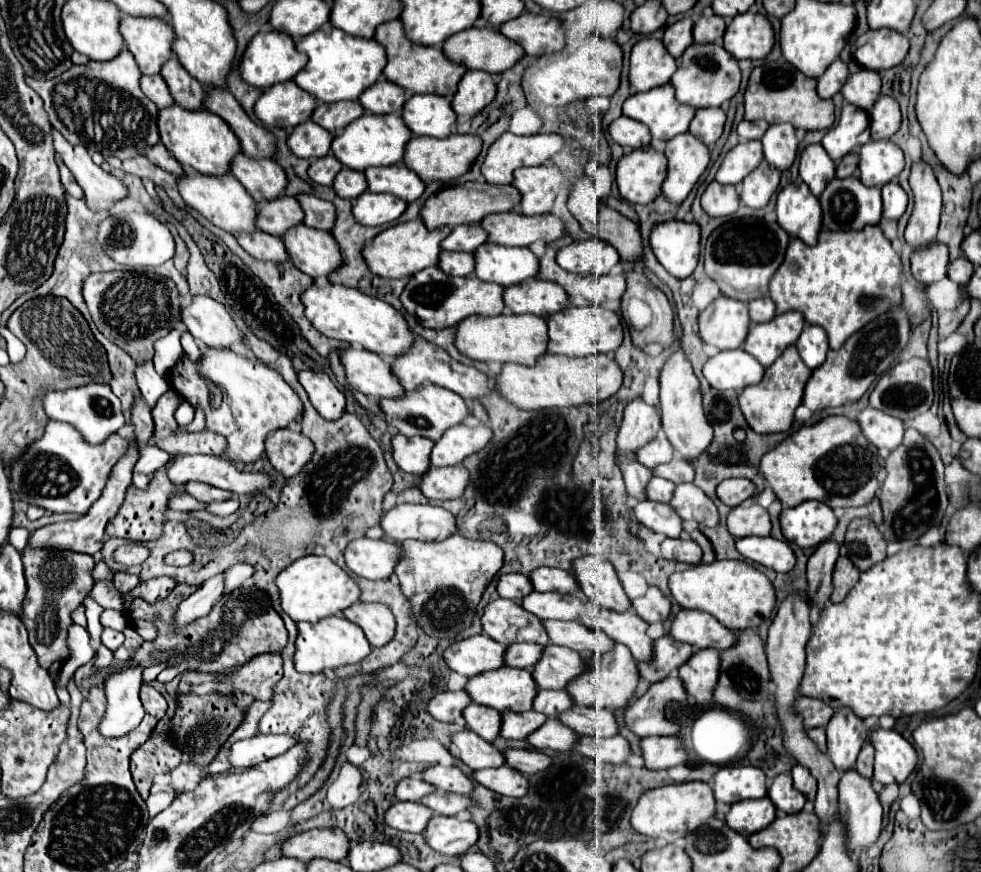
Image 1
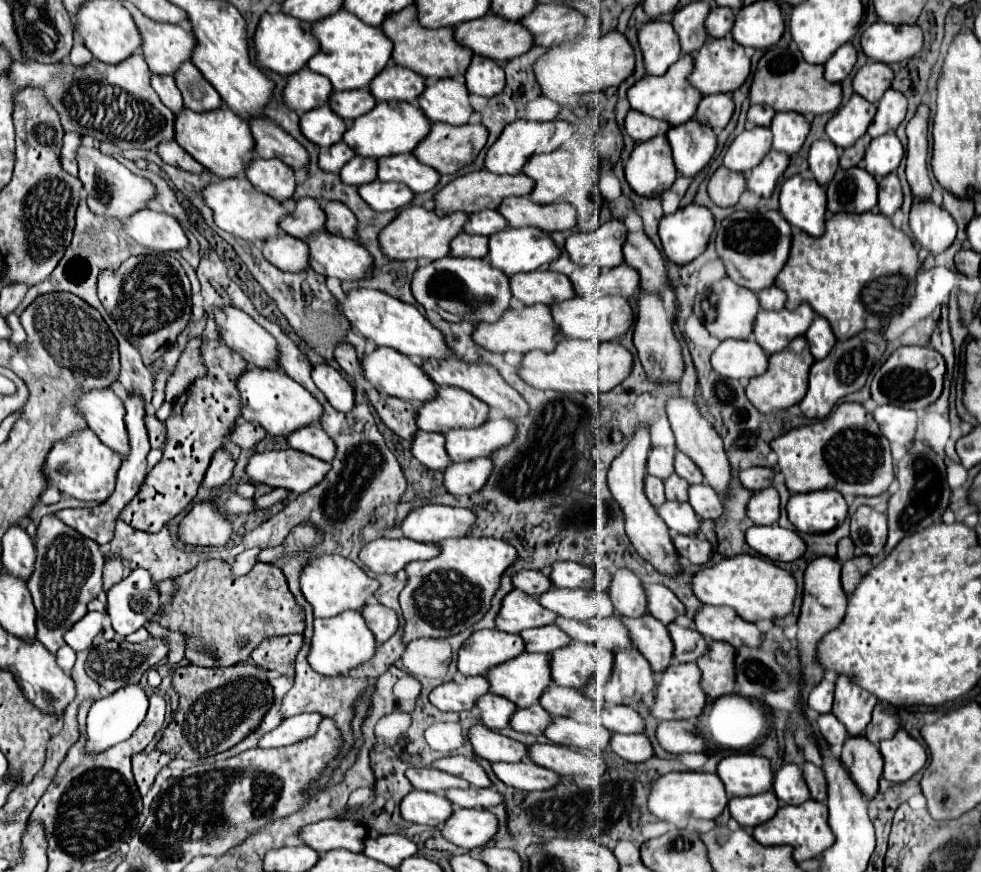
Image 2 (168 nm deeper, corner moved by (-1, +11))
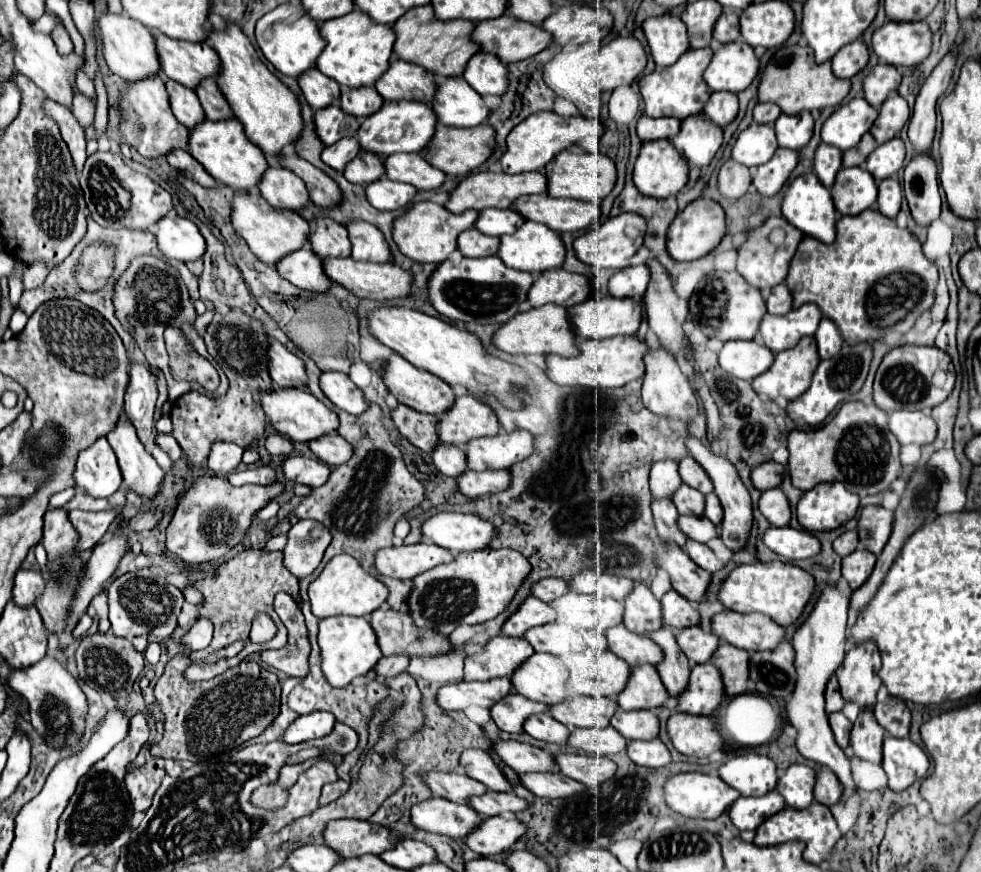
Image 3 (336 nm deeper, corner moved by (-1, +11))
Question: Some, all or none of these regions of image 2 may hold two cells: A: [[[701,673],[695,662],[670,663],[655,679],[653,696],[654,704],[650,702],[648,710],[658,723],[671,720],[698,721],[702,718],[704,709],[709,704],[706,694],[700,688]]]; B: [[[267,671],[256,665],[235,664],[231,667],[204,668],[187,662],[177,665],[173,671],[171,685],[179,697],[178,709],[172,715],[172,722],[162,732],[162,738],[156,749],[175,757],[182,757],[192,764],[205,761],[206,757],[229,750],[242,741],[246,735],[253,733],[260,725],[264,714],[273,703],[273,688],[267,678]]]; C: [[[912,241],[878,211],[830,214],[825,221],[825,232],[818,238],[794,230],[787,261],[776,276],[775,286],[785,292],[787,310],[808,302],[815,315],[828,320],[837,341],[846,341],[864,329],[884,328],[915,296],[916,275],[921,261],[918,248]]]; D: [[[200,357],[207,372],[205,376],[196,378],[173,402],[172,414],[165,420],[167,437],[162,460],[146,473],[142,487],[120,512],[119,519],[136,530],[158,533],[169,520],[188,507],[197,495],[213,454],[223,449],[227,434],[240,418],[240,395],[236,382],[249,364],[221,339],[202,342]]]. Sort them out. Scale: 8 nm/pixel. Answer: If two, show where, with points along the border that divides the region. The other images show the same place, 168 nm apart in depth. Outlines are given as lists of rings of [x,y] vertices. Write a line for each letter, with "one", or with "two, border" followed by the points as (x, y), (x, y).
A: one
B: one
C: one
D: one

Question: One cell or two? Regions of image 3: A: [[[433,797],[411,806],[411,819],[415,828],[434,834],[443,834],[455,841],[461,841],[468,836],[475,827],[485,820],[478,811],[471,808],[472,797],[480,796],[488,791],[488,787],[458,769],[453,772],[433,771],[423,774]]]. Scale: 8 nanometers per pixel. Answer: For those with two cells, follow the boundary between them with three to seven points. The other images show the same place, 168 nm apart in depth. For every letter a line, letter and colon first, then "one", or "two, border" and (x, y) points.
A: two, border (433, 796), (445, 797), (450, 801), (469, 805)

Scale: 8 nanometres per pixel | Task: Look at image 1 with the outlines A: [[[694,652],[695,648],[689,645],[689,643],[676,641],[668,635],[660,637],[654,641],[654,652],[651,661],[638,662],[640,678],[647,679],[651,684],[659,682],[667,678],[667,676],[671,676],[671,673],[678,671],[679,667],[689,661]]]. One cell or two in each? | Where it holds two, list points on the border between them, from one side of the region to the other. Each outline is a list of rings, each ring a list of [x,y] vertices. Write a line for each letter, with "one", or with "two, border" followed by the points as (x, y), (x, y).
A: one

